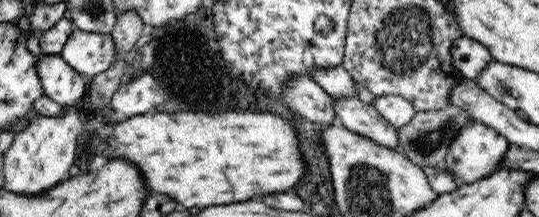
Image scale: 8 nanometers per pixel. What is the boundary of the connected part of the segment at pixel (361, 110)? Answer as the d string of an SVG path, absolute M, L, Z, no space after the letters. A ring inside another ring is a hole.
M337 97L333 111L347 129L372 139L381 146L393 150L400 148L396 127L385 121L372 105L365 104L356 97Z

